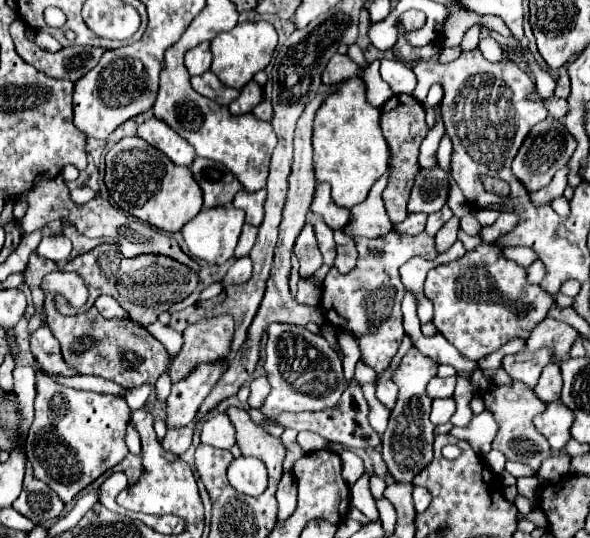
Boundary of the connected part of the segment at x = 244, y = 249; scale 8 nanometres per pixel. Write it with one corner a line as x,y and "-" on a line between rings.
246,223
244,229
242,229
242,235
240,235
240,241
238,241
238,247
236,247
236,253
234,253
236,259
246,257
246,255
250,253
250,249
252,249
252,245
254,245
254,241
256,241
256,235
258,235
258,227
252,227
252,225

